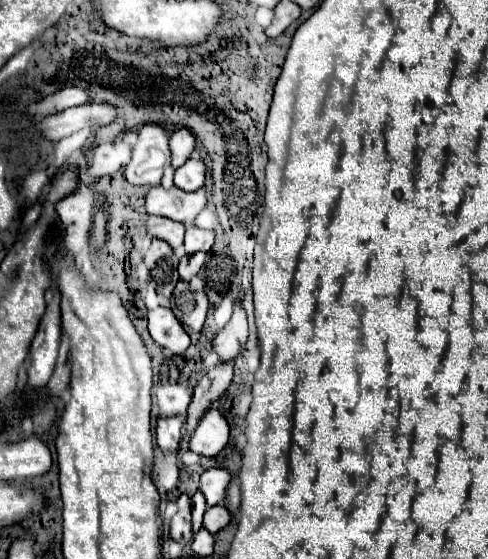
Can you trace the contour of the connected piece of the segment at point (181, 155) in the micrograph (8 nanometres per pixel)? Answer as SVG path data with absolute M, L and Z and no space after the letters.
M184 127L176 129L170 135L170 149L172 149L172 167L178 169L196 149L196 137L192 135L190 129L184 129Z

